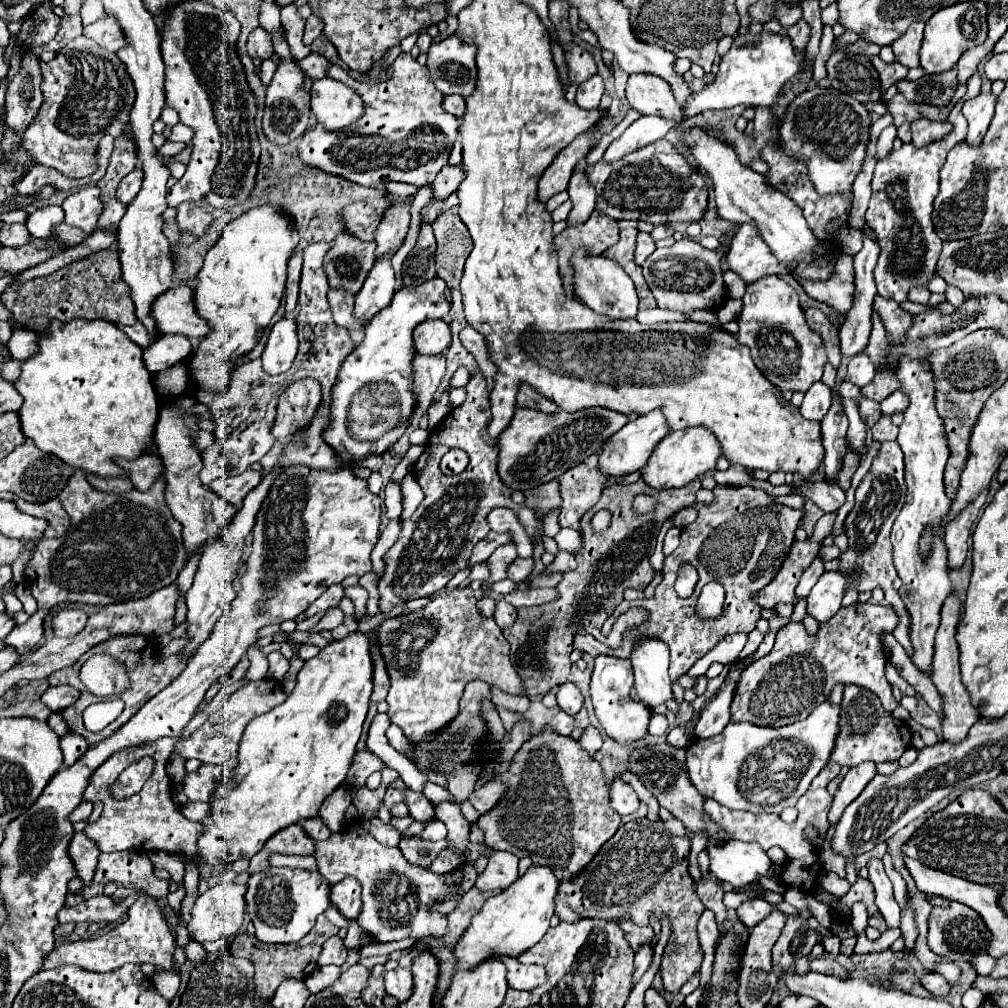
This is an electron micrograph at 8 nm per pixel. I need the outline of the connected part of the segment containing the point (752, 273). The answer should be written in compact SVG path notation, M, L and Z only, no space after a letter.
M740 226L738 234L734 234L730 252L726 256L726 264L732 272L736 272L746 284L768 276L768 274L788 274L790 266L776 260L766 242L758 236L754 226Z

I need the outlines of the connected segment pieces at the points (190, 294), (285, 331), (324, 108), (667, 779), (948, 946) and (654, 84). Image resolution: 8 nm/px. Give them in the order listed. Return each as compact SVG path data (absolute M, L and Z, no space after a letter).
M182 284L170 288L154 302L152 316L160 334L184 334L190 338L202 338L210 332L210 324L198 316L194 302L194 288Z
M292 316L278 320L268 336L262 364L268 374L282 374L292 366L292 360L298 352L298 328Z
M330 76L314 80L310 96L312 114L326 130L344 130L364 114L364 100L356 90Z
M656 744L656 746L642 746L634 748L630 752L630 758L626 762L626 770L634 772L646 788L658 798L660 806L670 810L678 820L684 822L684 826L694 834L696 830L706 830L708 840L728 840L730 836L726 832L720 832L718 824L714 824L708 814L702 808L702 796L696 792L694 784L690 784L688 772L686 772L686 758L684 758L684 748L676 748L670 744Z
M950 900L948 906L934 906L928 918L928 946L934 954L948 958L952 962L968 962L970 958L978 954L988 952L988 944L992 940L992 932L986 928L982 916L974 912L970 906L960 904L956 900Z
M630 76L626 86L626 98L634 110L642 116L660 116L676 120L676 128L682 128L684 116L680 104L674 100L670 86L658 76Z

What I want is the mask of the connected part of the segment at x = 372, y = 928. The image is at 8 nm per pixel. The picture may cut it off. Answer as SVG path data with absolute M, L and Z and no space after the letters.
M360 822L346 826L342 832L332 834L324 842L316 842L318 872L336 884L346 876L354 876L362 884L362 912L358 922L366 934L376 942L390 942L402 938L442 936L446 932L444 914L428 912L428 906L440 902L446 896L446 882L442 874L434 874L412 866L400 848L390 848L374 840Z

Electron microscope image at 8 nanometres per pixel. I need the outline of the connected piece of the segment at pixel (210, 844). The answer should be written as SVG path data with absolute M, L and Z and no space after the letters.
M360 630L342 640L330 642L318 652L318 656L304 662L292 694L280 706L260 714L248 724L240 740L238 768L234 770L234 776L228 776L216 790L212 798L212 816L204 820L206 832L202 834L202 840L198 840L202 858L210 864L222 862L226 866L238 858L252 858L270 834L286 828L288 824L300 822L302 818L318 816L322 802L342 784L352 764L372 696L372 672L374 662L370 660L370 636Z

